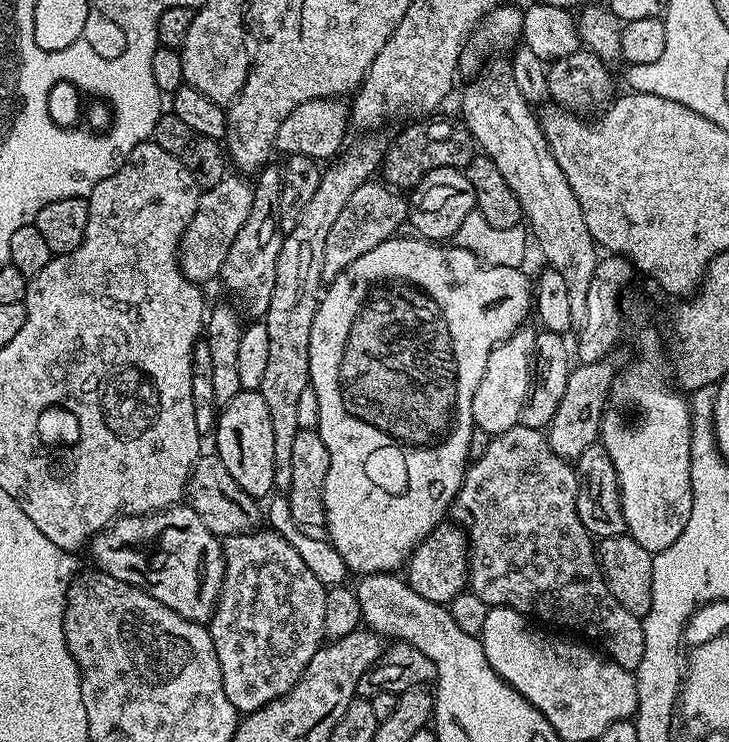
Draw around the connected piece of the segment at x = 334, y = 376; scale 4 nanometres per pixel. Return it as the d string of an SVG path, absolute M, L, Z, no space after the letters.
M397 234L392 239L382 242L378 246L374 246L374 250L366 250L366 254L362 254L362 258L354 258L354 262L350 262L350 266L346 266L346 270L342 270L342 274L335 276L327 287L323 289L320 305L314 314L314 326L310 326L310 374L308 375L308 379L311 388L314 390L314 394L318 398L318 418L320 419L318 431L322 440L326 442L326 450L330 450L330 471L326 473L326 482L324 483L324 523L326 525L326 536L331 541L333 547L336 548L338 554L345 560L348 571L352 574L396 572L397 570L403 569L411 558L414 549L426 538L426 534L434 531L439 524L445 523L454 498L464 481L464 472L470 463L468 451L470 450L470 434L474 427L472 422L474 418L474 390L478 390L478 382L482 382L482 374L486 370L486 358L490 358L490 354L496 349L497 344L501 344L503 340L515 334L518 329L525 327L527 320L524 319L530 316L534 308L534 284L530 276L528 280L527 271L524 268L486 264L481 257L476 256L470 250L456 247L455 243L425 240L415 234L404 235Z

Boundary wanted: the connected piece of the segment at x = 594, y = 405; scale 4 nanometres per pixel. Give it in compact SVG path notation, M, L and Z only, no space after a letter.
M605 358L593 364L577 363L570 374L570 382L554 418L549 422L546 435L554 454L563 460L574 462L586 450L586 446L597 443L600 435L600 417L606 407L608 389L611 388L618 369Z

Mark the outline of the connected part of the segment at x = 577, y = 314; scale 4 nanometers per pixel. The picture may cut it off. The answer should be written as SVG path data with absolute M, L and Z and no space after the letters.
M504 58L496 59L500 60L490 61L484 69L481 67L465 86L460 96L462 123L476 139L479 151L502 170L502 178L506 178L510 190L518 194L535 247L537 244L547 263L566 278L574 325L580 326L586 318L586 293L598 263L598 245L586 226L586 218L582 218L582 206L578 206L578 198L574 190L570 190L562 166L554 162L554 154L540 129L533 105L522 98L522 90L518 90L514 82L511 63Z

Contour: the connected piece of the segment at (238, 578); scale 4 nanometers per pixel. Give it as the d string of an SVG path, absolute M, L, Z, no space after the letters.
M273 530L243 532L237 536L227 537L223 541L223 546L224 581L222 582L220 597L216 603L216 610L212 613L210 631L214 642L214 650L218 654L218 666L222 666L222 686L226 690L226 698L230 698L230 702L235 706L237 713L247 714L286 695L296 685L298 678L302 678L306 666L310 666L310 658L314 658L314 654L320 649L320 645L325 643L324 627L326 626L326 594L328 588L314 576L313 571L306 566L306 563L302 562L302 557L294 550L294 546L286 538L280 536L278 532Z

